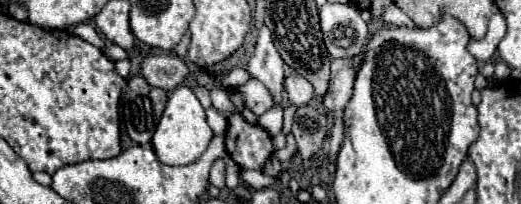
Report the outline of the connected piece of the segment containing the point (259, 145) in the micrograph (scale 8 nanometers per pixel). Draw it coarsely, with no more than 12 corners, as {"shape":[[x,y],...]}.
{"shape":[[227,89],[235,111],[225,149],[241,169],[261,171],[273,155],[271,135],[251,125],[245,101]]}

